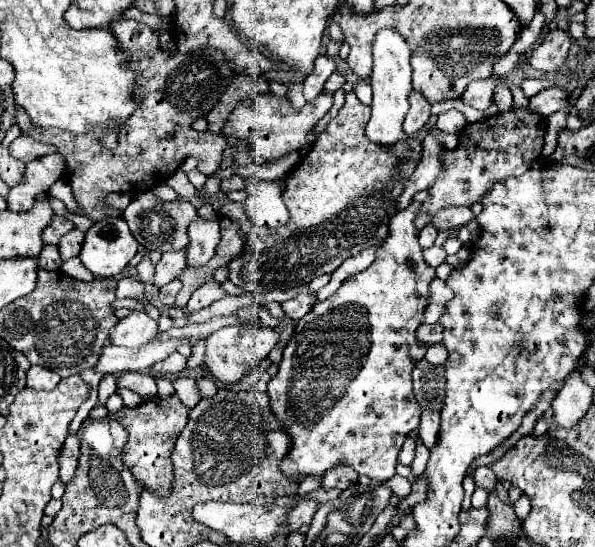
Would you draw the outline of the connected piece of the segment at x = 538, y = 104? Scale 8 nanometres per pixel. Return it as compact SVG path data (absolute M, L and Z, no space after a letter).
M549 87L539 91L529 99L529 111L537 111L543 117L549 117L555 111L563 111L567 107L569 93L561 87Z

